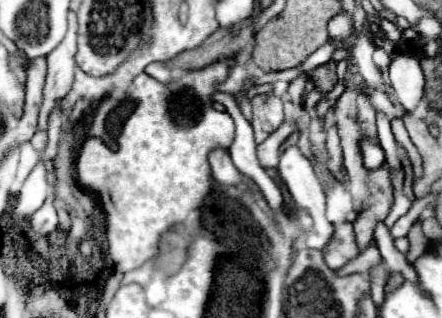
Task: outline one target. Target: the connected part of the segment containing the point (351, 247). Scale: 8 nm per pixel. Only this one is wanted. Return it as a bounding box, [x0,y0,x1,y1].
[323,223,359,269]

